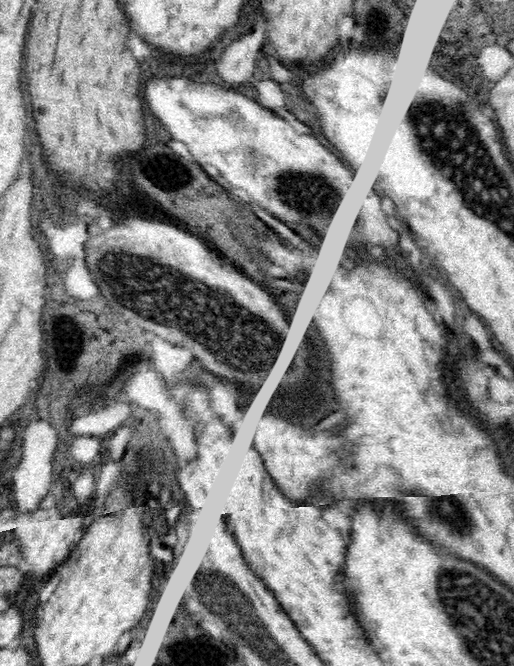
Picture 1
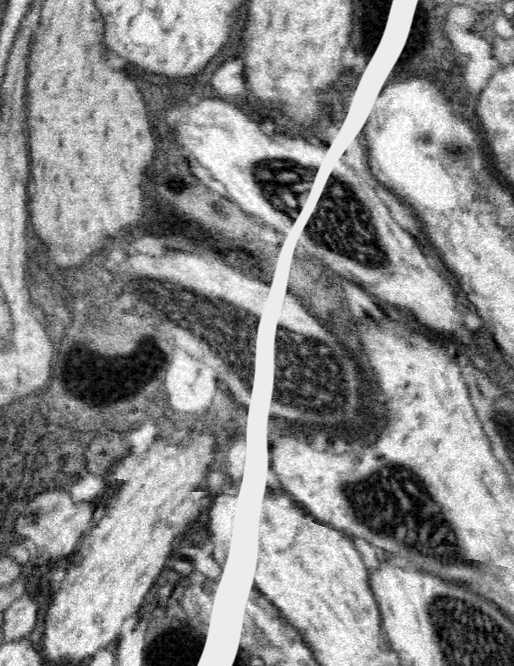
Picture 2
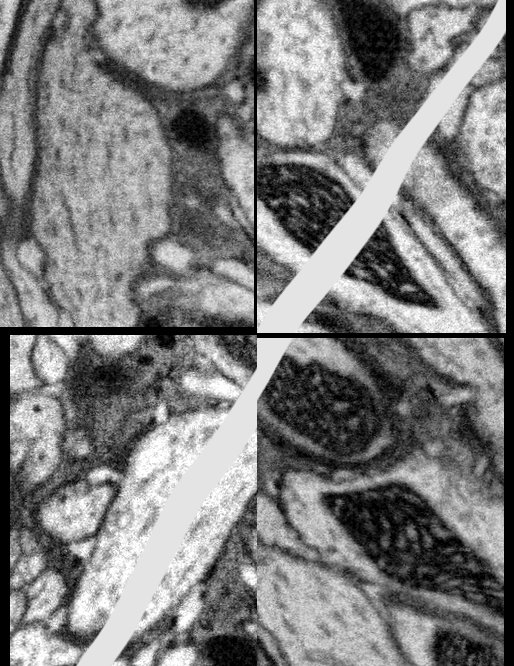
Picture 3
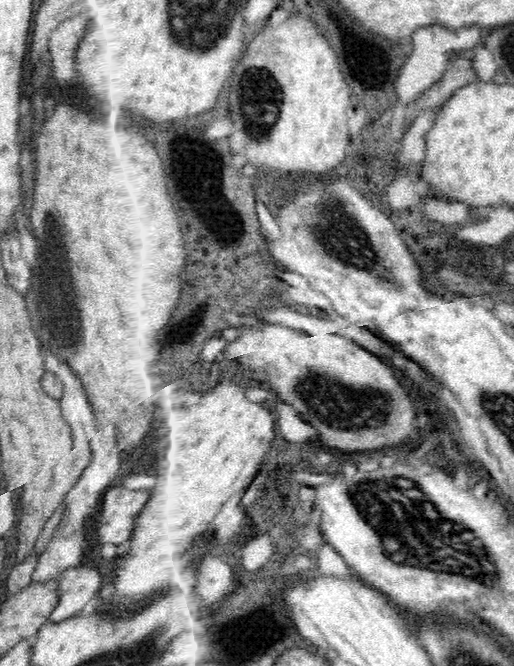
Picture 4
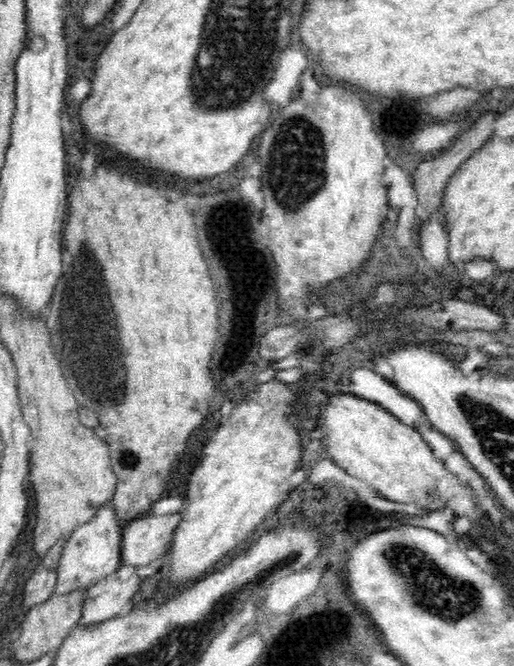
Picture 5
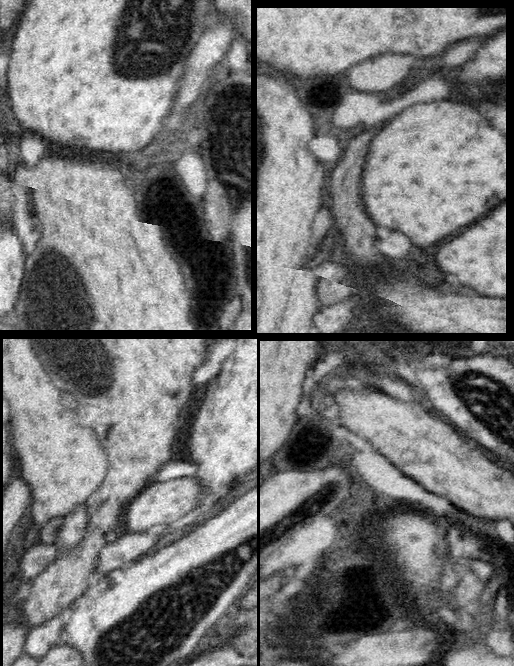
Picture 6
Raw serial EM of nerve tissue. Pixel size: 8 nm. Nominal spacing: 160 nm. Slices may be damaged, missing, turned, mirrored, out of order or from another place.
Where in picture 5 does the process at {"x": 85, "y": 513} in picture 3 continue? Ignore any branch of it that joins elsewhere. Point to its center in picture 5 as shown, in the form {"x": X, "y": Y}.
{"x": 147, "y": 538}

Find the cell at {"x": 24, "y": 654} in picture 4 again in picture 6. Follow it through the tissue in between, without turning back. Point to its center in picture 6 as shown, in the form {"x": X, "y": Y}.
{"x": 41, "y": 639}

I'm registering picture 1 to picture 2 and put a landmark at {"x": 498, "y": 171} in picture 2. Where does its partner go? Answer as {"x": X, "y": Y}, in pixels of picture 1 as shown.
{"x": 490, "y": 167}

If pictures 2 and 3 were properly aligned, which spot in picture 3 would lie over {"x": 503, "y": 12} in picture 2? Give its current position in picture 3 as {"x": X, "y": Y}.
{"x": 477, "y": 9}

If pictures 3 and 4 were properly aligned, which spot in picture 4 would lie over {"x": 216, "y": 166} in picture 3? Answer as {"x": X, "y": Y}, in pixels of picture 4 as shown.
{"x": 220, "y": 176}

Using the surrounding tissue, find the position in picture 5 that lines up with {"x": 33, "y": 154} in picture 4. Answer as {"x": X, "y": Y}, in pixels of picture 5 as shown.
{"x": 68, "y": 173}

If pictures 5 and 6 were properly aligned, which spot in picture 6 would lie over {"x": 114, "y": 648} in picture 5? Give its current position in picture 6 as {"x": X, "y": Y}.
{"x": 104, "y": 620}

